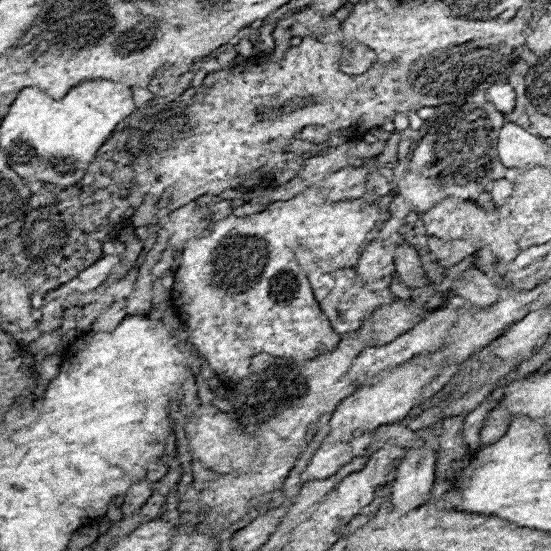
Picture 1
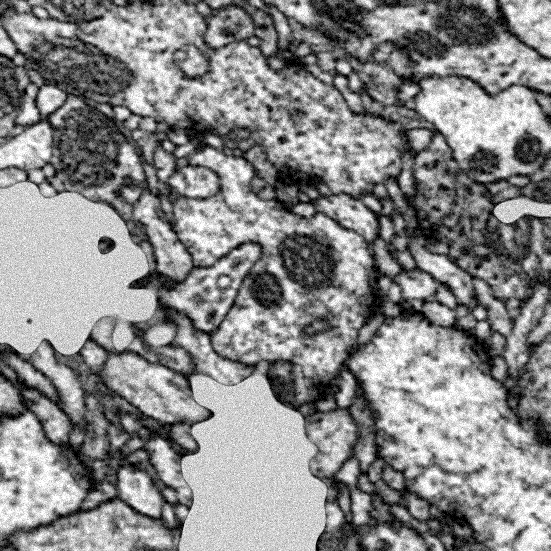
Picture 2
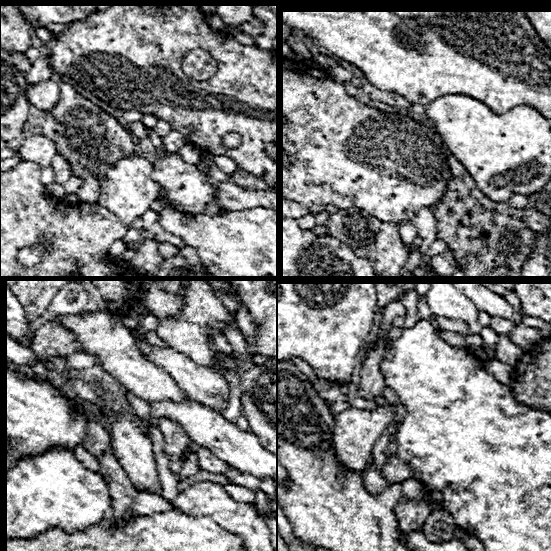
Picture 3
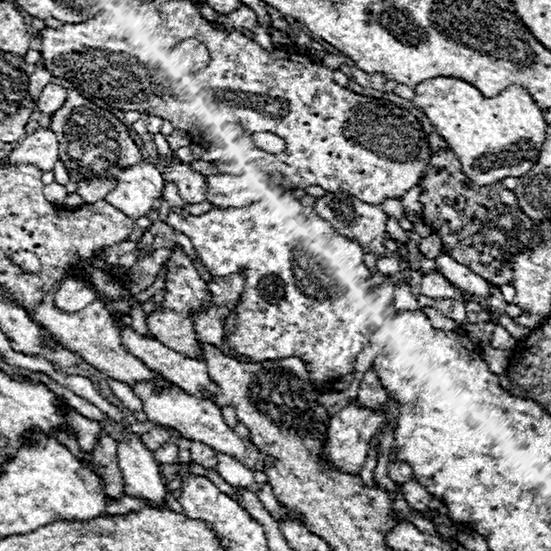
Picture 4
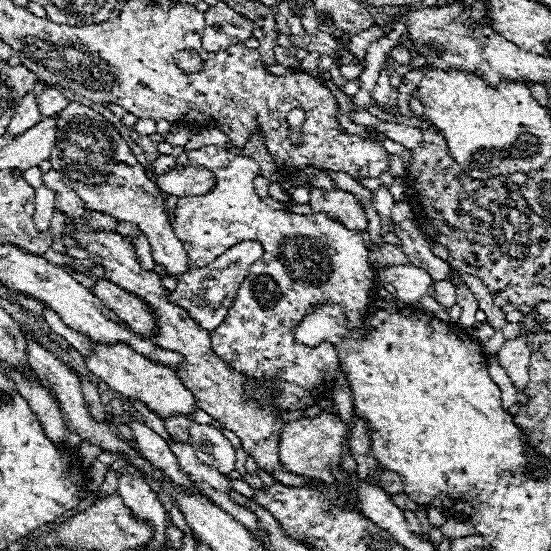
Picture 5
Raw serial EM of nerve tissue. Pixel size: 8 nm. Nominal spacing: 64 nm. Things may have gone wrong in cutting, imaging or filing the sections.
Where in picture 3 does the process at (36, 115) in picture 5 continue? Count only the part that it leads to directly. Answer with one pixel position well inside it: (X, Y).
(41, 71)

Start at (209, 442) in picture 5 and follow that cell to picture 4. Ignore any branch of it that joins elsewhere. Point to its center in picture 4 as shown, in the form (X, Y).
(234, 473)

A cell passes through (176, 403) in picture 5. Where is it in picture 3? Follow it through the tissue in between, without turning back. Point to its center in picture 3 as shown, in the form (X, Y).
(208, 429)

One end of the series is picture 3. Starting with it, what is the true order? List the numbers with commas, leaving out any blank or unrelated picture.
3, 4, 1, 2, 5

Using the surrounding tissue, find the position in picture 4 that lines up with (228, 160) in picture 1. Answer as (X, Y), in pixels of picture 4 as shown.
(317, 155)

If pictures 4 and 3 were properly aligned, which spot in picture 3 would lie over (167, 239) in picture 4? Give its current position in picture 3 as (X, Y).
(162, 240)

